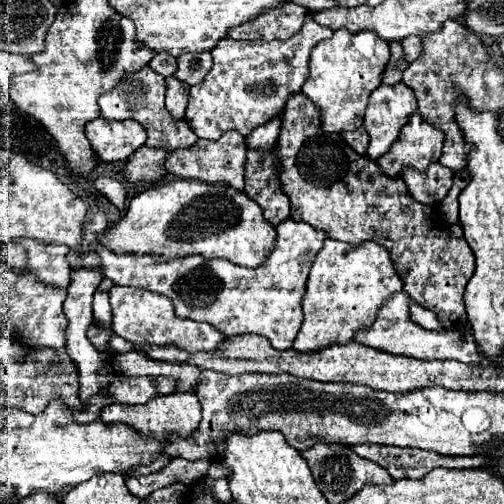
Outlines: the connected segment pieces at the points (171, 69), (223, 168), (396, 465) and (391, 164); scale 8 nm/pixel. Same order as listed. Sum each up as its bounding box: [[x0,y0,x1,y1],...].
[[149,52,177,76],[165,132,247,190],[351,444,483,480],[377,112,445,176]]

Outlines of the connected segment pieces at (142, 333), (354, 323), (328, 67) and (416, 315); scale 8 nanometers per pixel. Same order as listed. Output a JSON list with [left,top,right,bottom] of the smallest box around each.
[[109,286,223,352],[293,238,403,352],[301,28,389,132],[411,302,445,332]]

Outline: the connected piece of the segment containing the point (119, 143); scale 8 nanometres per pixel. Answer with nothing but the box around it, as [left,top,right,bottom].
[85,118,147,162]

